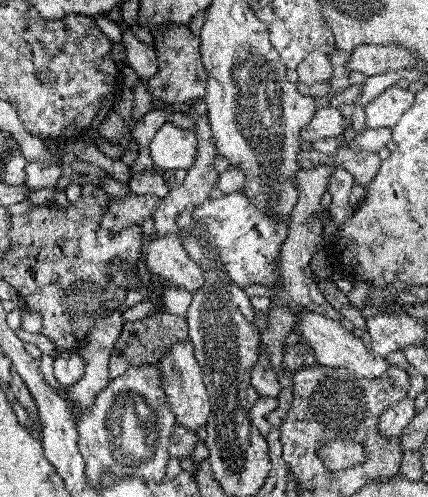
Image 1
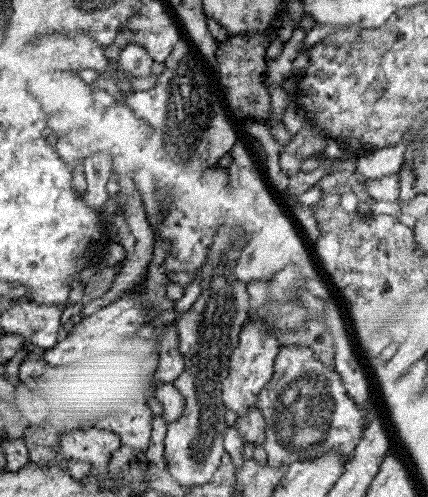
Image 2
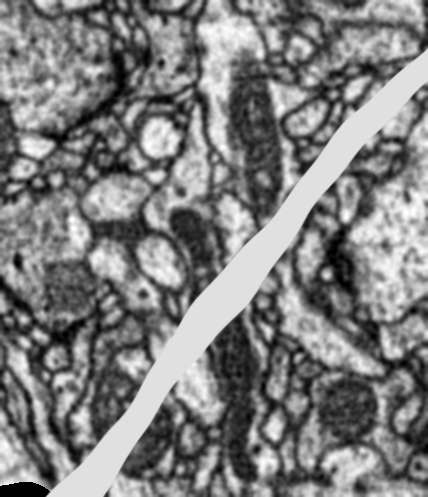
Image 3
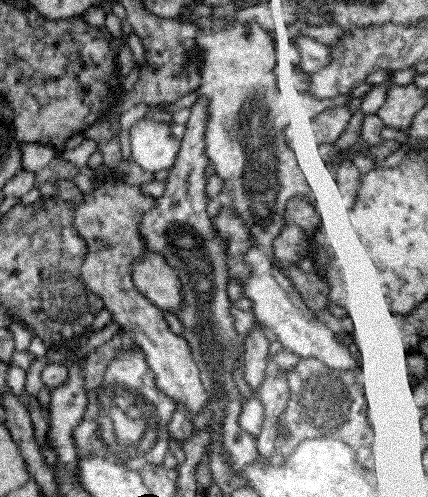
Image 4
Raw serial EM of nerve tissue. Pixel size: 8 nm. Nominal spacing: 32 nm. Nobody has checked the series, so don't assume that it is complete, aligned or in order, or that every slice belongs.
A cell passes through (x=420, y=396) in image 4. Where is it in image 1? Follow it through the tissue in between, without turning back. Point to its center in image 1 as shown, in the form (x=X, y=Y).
(x=391, y=424)

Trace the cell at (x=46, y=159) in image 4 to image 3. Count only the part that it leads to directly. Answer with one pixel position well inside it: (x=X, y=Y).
(x=36, y=146)

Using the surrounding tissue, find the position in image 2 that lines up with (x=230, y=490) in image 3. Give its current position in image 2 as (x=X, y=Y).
(x=214, y=470)

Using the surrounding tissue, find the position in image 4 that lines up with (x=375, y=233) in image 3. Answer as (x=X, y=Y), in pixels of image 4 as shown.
(x=376, y=222)

